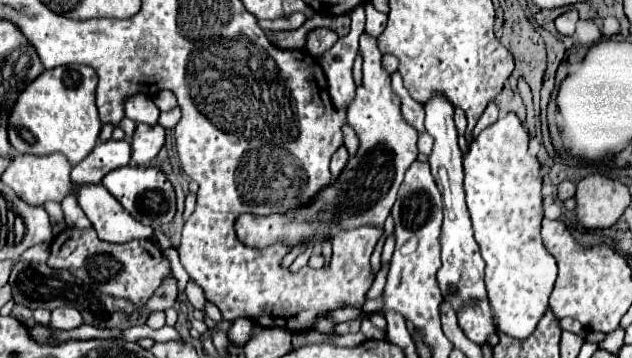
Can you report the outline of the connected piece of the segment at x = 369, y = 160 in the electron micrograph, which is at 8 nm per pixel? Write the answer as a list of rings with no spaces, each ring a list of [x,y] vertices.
[[[361,33],[359,51],[363,55],[363,81],[355,91],[355,99],[347,109],[347,121],[355,129],[361,145],[355,157],[351,157],[341,177],[325,187],[311,205],[285,215],[241,215],[235,223],[237,237],[249,247],[267,247],[273,243],[285,243],[295,247],[299,241],[315,241],[317,235],[335,235],[343,229],[355,229],[361,225],[383,225],[395,199],[405,171],[417,159],[417,129],[413,129],[401,115],[401,101],[391,87],[391,75],[383,69],[377,39],[369,33]]]

